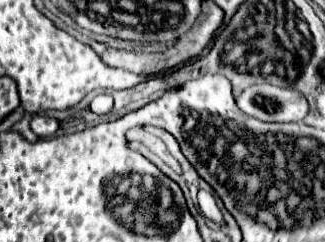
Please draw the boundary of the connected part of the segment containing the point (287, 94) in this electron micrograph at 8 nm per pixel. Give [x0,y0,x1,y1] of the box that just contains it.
[237,84,309,122]

